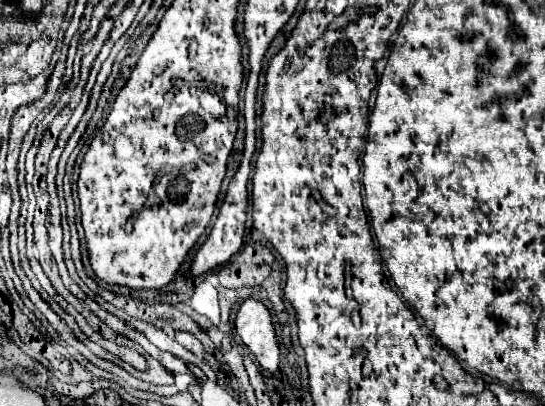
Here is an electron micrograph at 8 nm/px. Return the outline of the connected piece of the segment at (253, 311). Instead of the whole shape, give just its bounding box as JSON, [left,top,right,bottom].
[234,298,280,372]

